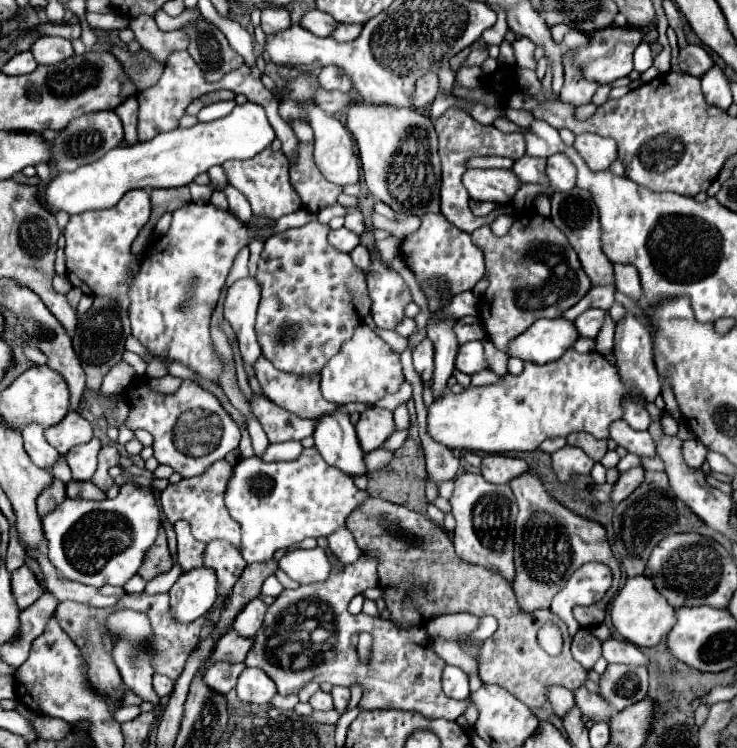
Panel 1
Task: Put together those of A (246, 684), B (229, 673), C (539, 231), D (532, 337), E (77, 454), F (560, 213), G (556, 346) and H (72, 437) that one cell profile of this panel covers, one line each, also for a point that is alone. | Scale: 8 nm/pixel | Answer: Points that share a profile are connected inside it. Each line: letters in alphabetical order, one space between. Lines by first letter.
A
B
C
D G
E
F
H

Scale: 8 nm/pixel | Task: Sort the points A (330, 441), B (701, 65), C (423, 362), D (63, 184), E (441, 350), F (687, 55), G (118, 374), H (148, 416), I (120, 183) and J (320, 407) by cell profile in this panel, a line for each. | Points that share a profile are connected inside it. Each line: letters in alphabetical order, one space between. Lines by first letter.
A
B F
C
D I
E
G
H
J

